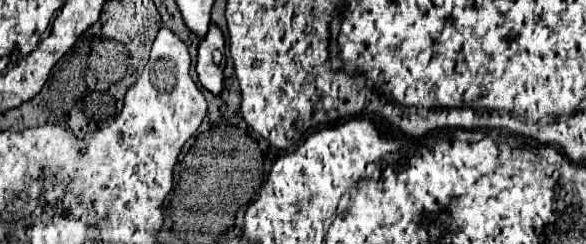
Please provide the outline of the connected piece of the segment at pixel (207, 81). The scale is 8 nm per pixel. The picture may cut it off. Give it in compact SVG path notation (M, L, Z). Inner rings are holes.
M211 23L211 29L207 31L207 37L199 41L197 45L197 75L205 89L219 95L223 89L223 49L225 49L225 37L223 31Z

